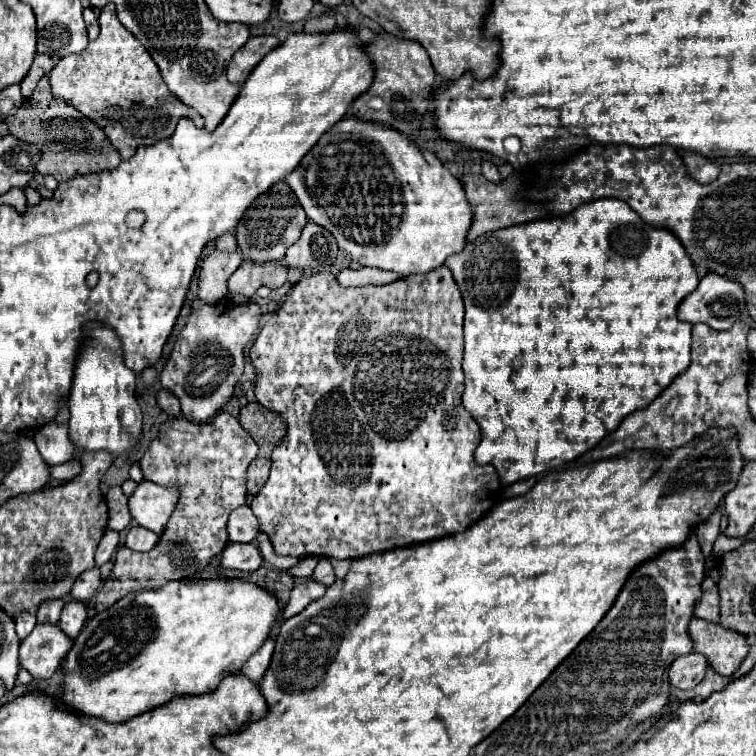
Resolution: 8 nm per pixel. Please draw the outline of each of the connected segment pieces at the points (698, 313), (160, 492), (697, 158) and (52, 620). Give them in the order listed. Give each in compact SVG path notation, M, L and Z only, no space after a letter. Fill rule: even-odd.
M707 274L695 292L691 292L685 302L679 304L677 308L677 318L685 320L685 322L703 322L709 324L713 330L729 330L737 320L741 320L745 314L745 292L743 286L729 280L729 278L721 278L719 274Z
M143 480L129 498L129 508L139 526L155 534L161 534L177 500L179 500L177 488L157 486L153 482Z
M685 152L683 154L683 162L687 166L687 172L691 178L695 178L701 184L709 184L717 178L717 174L721 172L719 164L711 162L709 158L701 156L701 154L693 154L693 152Z
M69 596L67 598L61 598L61 600L49 600L49 602L43 602L37 610L37 622L39 624L57 624L59 622L59 614L63 610L63 606L69 602Z

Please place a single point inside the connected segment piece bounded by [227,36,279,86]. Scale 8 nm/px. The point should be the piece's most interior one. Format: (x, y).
(252, 53)

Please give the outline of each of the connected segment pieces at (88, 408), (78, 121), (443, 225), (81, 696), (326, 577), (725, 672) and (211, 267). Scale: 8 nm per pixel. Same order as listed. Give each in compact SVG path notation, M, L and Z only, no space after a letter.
M93 322L93 326L89 326L89 340L77 356L77 370L73 370L73 386L67 402L71 412L71 442L81 452L107 450L119 456L129 452L141 434L141 410L135 400L137 378L135 372L121 362L121 338L117 338L109 326Z
M47 76L41 78L33 96L23 102L19 112L15 116L7 116L5 122L13 136L41 148L41 162L37 164L37 172L43 176L53 176L57 182L69 182L77 174L113 170L121 162L115 146L111 146L109 152L107 134L93 120L85 118L85 114L77 112L77 108L69 106L69 102L63 98L51 94Z
M347 116L331 126L325 136L303 156L299 166L285 176L307 218L327 228L341 250L363 266L391 270L399 276L427 274L443 266L445 258L465 248L465 236L473 222L471 206L465 200L461 182L441 164L439 158L415 146L405 134L371 122Z
M245 580L167 582L157 590L127 594L111 608L95 614L75 638L61 664L65 688L61 702L77 714L117 724L163 706L177 696L211 692L225 676L239 672L247 658L263 646L277 616L279 606L273 594Z
M319 560L319 564L315 566L315 570L313 570L313 574L311 574L311 578L315 580L315 582L321 582L321 584L325 584L325 586L331 586L333 582L335 582L335 572L333 572L333 566L325 560Z
M693 618L689 624L693 650L709 658L709 664L721 676L731 676L749 654L749 644L743 634L725 630L721 624Z
M209 252L199 266L199 298L215 304L227 294L227 278L243 262L241 252Z

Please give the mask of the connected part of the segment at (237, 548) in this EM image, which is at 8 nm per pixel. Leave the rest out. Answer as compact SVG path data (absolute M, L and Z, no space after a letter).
M227 544L219 558L225 568L243 572L255 572L263 562L261 552L253 544Z

